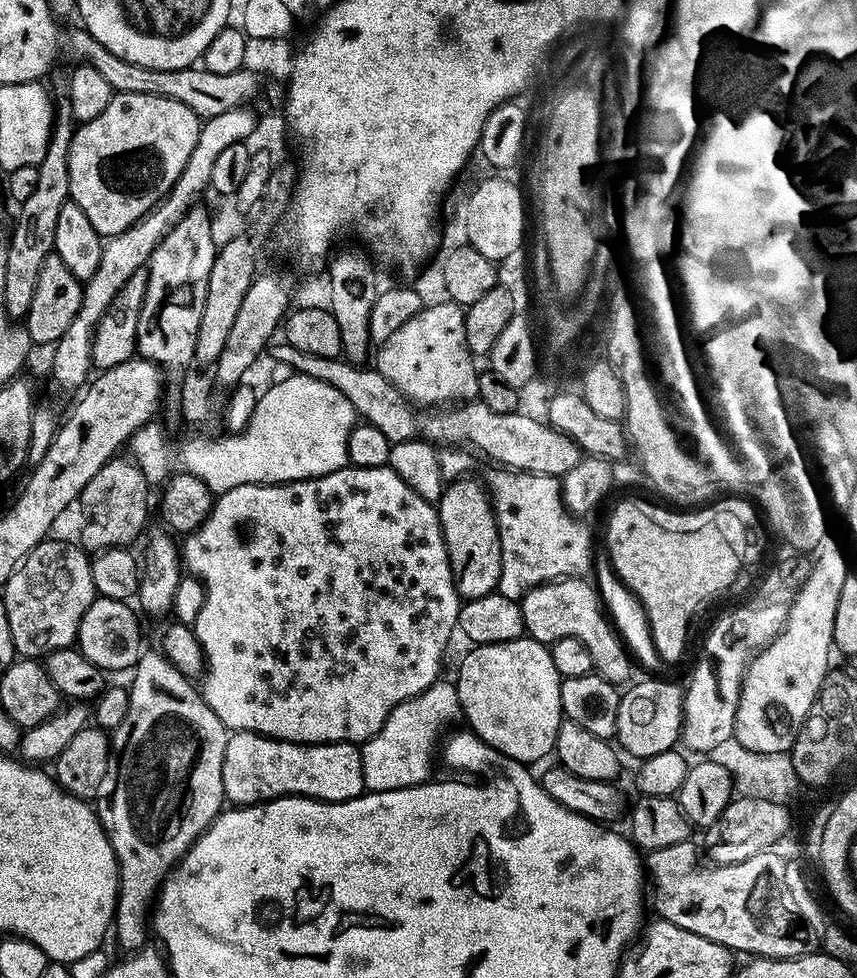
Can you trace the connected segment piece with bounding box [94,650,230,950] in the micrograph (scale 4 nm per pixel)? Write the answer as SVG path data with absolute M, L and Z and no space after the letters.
M158 650L141 651L140 659L136 661L136 667L131 673L132 684L128 688L128 709L118 727L110 732L110 755L108 757L108 769L102 778L102 786L98 786L94 797L94 807L96 816L100 819L100 824L104 827L104 832L108 835L110 846L116 855L116 865L120 868L120 886L116 897L116 914L114 917L114 936L120 939L120 944L124 950L135 950L145 947L147 936L150 936L150 913L154 908L154 901L163 886L168 873L180 863L180 859L192 849L194 841L203 834L212 824L213 820L220 815L225 807L224 787L222 786L222 758L226 754L226 742L228 741L230 730L220 721L218 714L210 710L210 706L204 701L201 691L196 688L189 677L183 676L180 671L164 657Z

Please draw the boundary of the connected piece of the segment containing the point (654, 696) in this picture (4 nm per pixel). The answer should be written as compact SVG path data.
M640 680L634 684L627 689L629 692L624 697L616 700L615 743L625 753L628 751L630 755L637 756L637 761L643 762L677 747L684 721L684 693L681 685L667 684L664 680Z

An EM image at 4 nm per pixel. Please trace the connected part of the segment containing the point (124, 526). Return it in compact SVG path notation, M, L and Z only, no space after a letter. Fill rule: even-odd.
M120 459L108 460L106 466L102 466L102 470L98 470L90 482L86 482L86 490L82 490L78 501L78 509L84 515L78 540L92 554L105 548L128 548L136 539L139 541L145 535L150 485L135 460Z

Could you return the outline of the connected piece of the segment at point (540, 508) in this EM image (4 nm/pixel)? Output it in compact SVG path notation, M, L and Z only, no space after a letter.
M492 470L486 491L492 502L500 539L500 582L498 591L519 601L532 588L551 580L580 578L594 564L592 536L560 499L560 480L555 476Z

